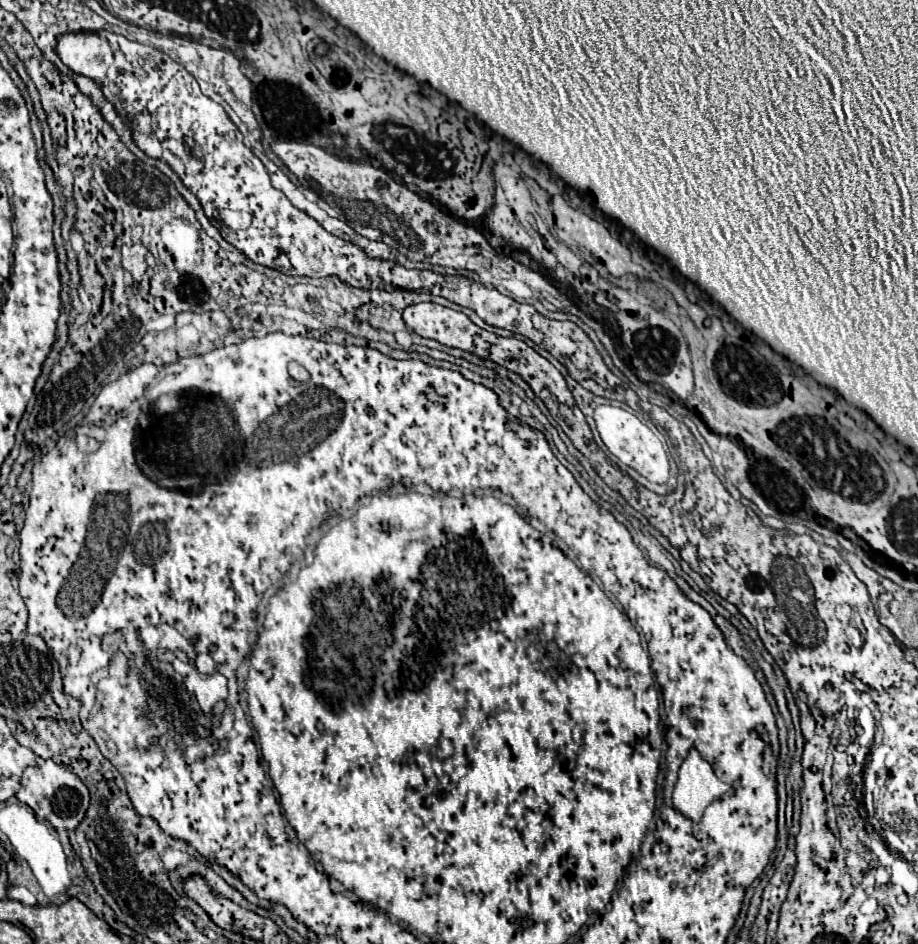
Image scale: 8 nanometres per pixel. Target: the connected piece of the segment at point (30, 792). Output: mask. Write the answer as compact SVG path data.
M46 760L44 764L38 766L30 766L28 770L24 770L22 774L22 790L16 794L16 798L24 804L28 804L36 818L40 820L48 820L58 832L60 830L72 830L80 824L80 820L86 816L88 804L90 804L90 794L88 788L84 786L84 782L68 772L64 766Z

